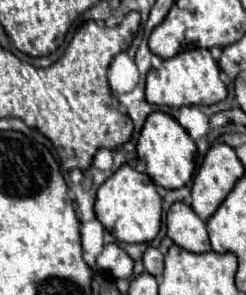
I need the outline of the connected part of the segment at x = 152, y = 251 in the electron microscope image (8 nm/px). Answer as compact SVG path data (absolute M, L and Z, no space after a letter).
M148 247L144 253L144 267L150 275L160 277L164 271L164 255L156 247Z

